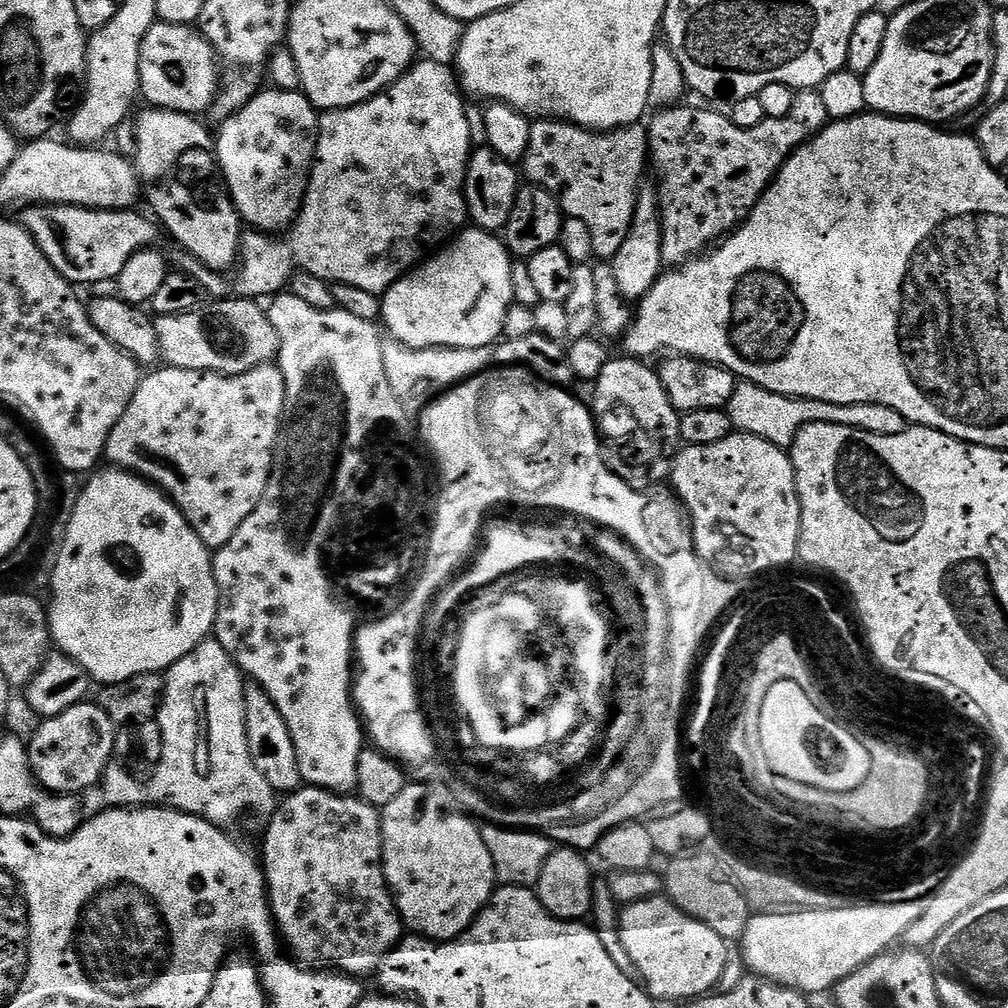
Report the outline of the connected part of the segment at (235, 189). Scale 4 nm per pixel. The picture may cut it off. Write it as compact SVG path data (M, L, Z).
M261 90L242 110L226 117L215 133L216 160L220 164L220 175L232 196L236 213L249 229L279 233L287 229L300 215L304 195L308 193L308 181L316 158L316 142L320 139L320 116L303 91L282 92Z

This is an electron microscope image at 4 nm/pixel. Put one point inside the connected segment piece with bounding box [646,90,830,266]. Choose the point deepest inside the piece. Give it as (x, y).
(712, 173)

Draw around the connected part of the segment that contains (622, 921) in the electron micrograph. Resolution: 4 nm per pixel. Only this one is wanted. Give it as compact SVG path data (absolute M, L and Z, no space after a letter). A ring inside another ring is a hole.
M663 895L627 905L621 911L618 927L622 946L626 946L626 954L630 954L635 975L642 981L648 995L657 1002L691 1002L707 996L715 989L718 978L722 978L722 970L726 970L730 958L729 941L714 934L710 926L687 916Z

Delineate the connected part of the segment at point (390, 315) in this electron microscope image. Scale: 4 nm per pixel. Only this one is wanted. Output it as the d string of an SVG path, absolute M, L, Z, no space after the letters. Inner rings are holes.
M475 226L461 231L455 239L445 243L439 250L433 251L423 263L413 268L411 272L395 280L388 287L387 292L383 293L380 314L386 332L386 327L388 327L389 333L387 332L387 335L389 337L392 335L391 339L403 344L405 348L492 348L503 337L506 310L514 303L512 299L512 261L513 257L508 249L504 247L504 241L499 235L486 232L483 228Z

